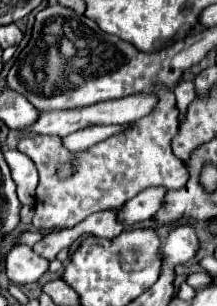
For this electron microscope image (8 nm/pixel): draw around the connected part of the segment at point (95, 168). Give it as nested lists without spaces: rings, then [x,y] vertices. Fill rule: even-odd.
[[[153,87],[159,95],[159,103],[153,115],[143,121],[135,121],[133,127],[121,135],[109,137],[81,153],[69,153],[59,137],[29,137],[19,141],[19,151],[27,153],[39,169],[39,185],[35,193],[35,229],[65,229],[75,227],[89,215],[105,209],[115,209],[133,199],[139,191],[163,185],[167,189],[179,189],[187,183],[187,167],[173,155],[171,141],[179,131],[175,95],[167,87]],[[75,161],[75,175],[69,179],[59,179],[55,173],[57,163]]]

